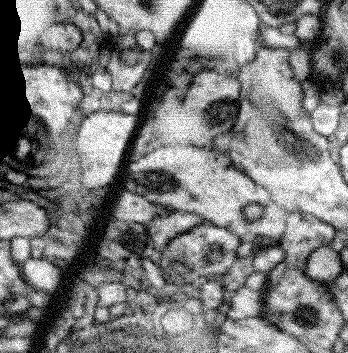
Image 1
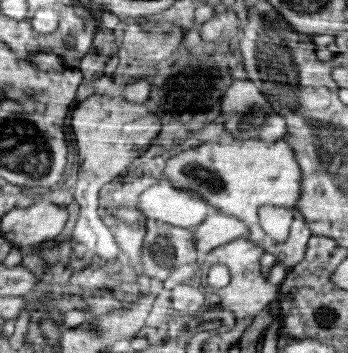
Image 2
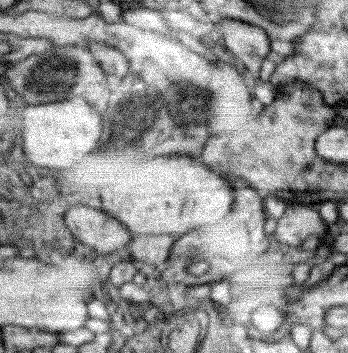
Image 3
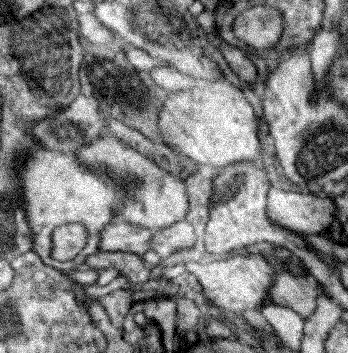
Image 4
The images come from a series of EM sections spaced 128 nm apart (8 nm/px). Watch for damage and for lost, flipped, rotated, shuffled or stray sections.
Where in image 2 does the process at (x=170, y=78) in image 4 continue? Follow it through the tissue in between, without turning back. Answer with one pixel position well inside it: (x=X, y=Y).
(x=139, y=92)

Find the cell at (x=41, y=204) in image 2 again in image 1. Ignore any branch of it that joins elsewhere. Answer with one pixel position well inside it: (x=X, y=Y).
(x=22, y=219)

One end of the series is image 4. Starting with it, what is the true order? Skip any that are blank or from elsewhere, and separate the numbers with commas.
4, 2, 1, 3

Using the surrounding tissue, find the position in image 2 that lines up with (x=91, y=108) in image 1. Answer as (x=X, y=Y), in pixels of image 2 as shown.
(x=73, y=96)

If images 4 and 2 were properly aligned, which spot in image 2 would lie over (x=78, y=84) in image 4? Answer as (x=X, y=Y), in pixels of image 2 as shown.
(x=257, y=76)

